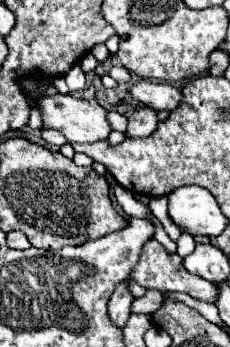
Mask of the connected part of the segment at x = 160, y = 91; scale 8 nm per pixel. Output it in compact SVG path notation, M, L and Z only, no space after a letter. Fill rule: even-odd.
M137 80L129 90L129 96L143 102L149 108L167 110L171 112L173 108L179 106L181 100L181 90L167 84L167 82L155 82L155 80Z

